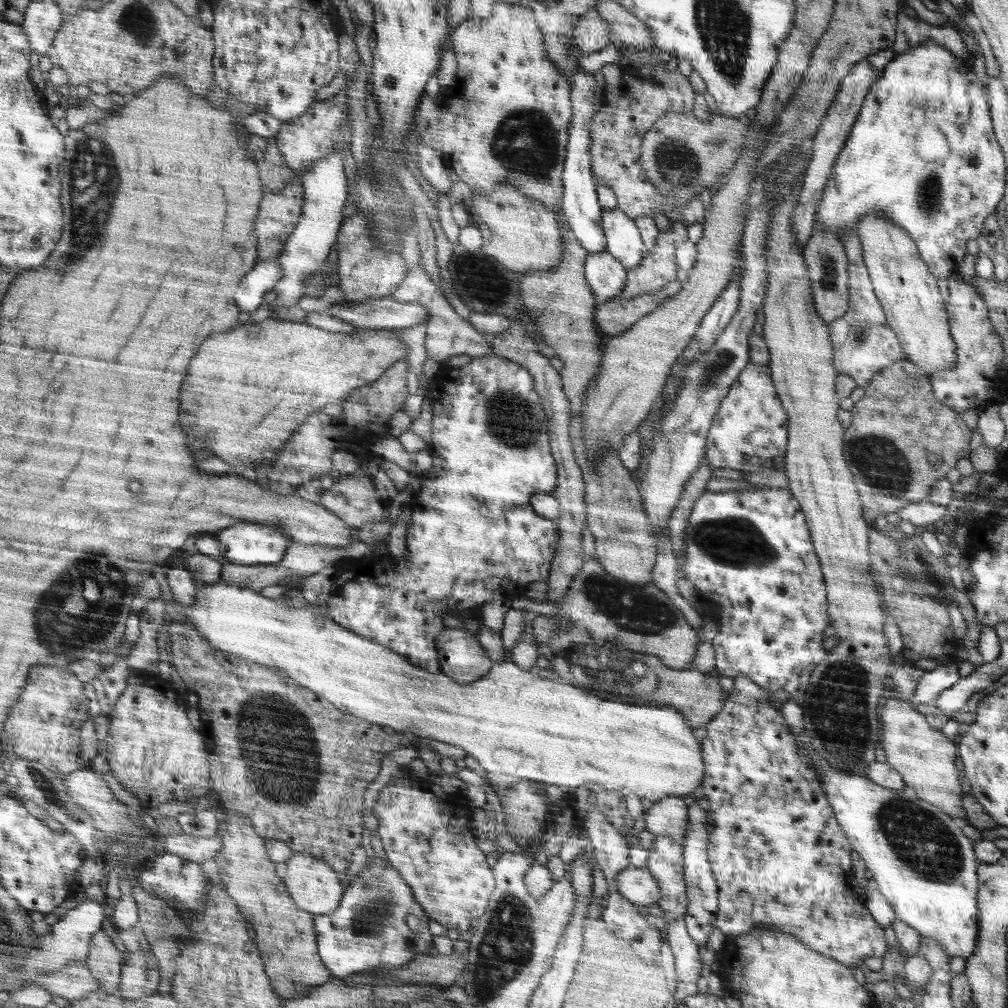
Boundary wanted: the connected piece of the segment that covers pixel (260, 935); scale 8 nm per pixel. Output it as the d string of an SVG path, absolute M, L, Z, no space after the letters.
M228 810L224 811L227 814L227 819L220 825L218 834L223 838L225 848L222 847L222 850L215 858L221 880L227 891L232 895L239 911L254 926L255 943L258 945L264 959L263 963L266 965L267 976L272 980L272 984L276 985L276 992L280 992L280 996L283 996L286 1001L304 998L312 990L328 982L334 975L323 963L318 953L318 934L315 928L316 916L308 912L307 909L302 909L296 905L291 898L290 892L284 890L284 884L276 876L274 862L266 854L264 840L255 831L251 820L241 817L238 813L228 814Z

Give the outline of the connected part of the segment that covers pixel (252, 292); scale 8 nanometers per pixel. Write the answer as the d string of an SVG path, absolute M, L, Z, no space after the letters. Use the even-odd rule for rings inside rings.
M279 256L271 259L258 258L256 272L248 272L248 280L244 280L244 288L240 296L236 296L236 304L246 313L256 311L264 303L264 294L274 289L277 280L283 277Z

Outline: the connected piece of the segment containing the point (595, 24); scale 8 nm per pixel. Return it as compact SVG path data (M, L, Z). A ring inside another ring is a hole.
M592 8L578 22L576 31L576 52L580 56L588 55L590 52L601 51L612 42L615 42L610 31L610 24Z

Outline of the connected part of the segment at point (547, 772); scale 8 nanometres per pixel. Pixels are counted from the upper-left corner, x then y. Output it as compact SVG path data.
M221 581L216 584L203 584L198 588L198 598L196 604L192 608L183 606L185 614L188 618L187 622L192 623L199 633L205 636L207 641L210 641L212 646L222 649L233 656L247 660L250 663L268 664L274 666L276 670L284 672L286 676L294 678L298 684L304 684L304 688L308 688L311 692L332 700L332 704L336 704L336 708L348 711L354 716L360 716L364 720L371 721L378 725L387 725L394 729L395 732L406 733L412 732L416 736L422 736L427 740L434 739L446 742L446 744L453 744L465 750L468 755L473 756L478 760L478 764L487 772L485 778L488 780L490 787L494 791L504 791L515 787L521 782L539 782L540 785L557 786L562 793L575 794L576 788L580 786L588 786L598 784L606 790L616 790L618 792L633 793L640 798L648 798L652 801L660 799L667 799L670 796L686 797L686 794L692 794L696 790L696 786L703 784L706 778L706 765L703 760L703 750L700 750L700 744L696 742L694 734L688 725L687 718L680 710L671 707L656 707L655 705L631 705L624 701L616 701L608 698L601 698L594 693L588 693L584 689L580 689L575 685L571 685L561 680L546 679L540 677L536 671L527 671L521 669L514 661L511 660L511 654L506 651L504 662L495 664L491 670L481 680L474 683L459 683L453 681L450 677L443 673L431 674L426 669L418 668L410 662L404 660L398 653L392 652L392 649L385 648L378 644L377 641L370 637L360 636L352 629L344 628L336 621L333 621L320 610L313 607L294 608L289 607L284 601L278 599L270 599L260 595L259 591L248 588L246 584L236 584L235 582Z

